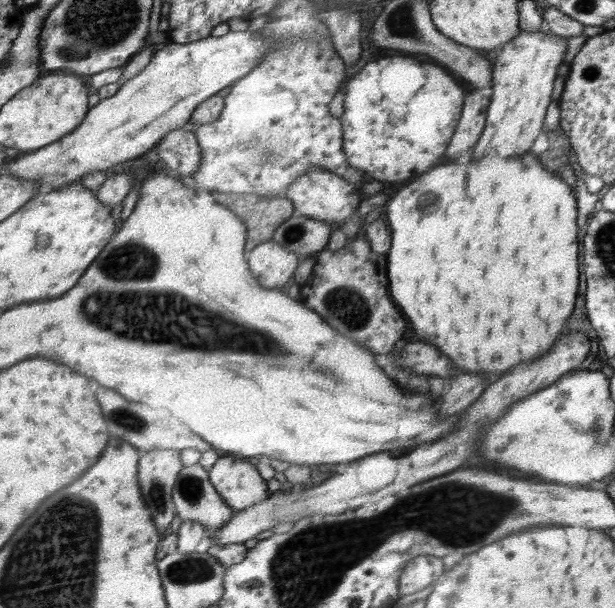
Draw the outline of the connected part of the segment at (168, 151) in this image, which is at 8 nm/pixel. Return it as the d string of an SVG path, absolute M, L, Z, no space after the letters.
M177 128L175 131L169 132L164 136L156 147L156 150L158 151L161 162L164 161L167 164L167 168L181 175L187 183L191 182L192 176L199 170L202 155L195 133L192 133L190 130L184 130L183 128Z

